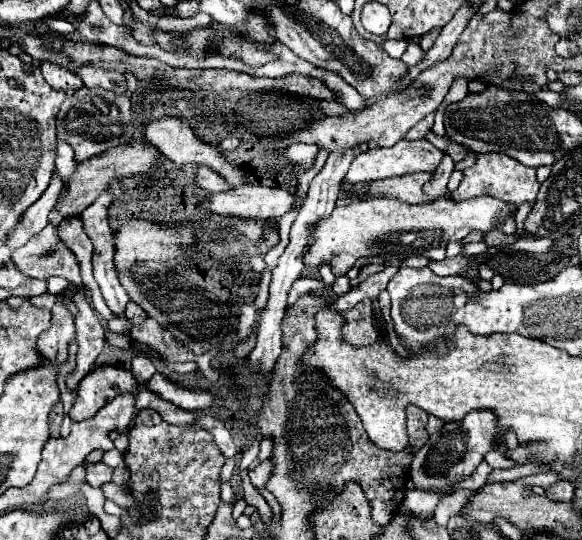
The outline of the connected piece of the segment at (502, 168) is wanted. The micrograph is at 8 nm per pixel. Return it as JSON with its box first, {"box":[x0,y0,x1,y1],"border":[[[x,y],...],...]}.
{"box":[451,153,539,235],"border":[[[479,153],[477,161],[463,171],[463,181],[451,193],[451,199],[453,201],[465,201],[465,199],[473,199],[473,197],[479,197],[479,195],[489,195],[489,197],[495,197],[499,201],[515,205],[513,213],[509,213],[509,217],[505,217],[505,221],[501,223],[501,231],[505,235],[513,235],[515,229],[517,229],[517,223],[515,223],[517,209],[523,203],[535,205],[537,191],[539,191],[539,181],[535,177],[535,169],[533,167],[521,165],[519,161],[513,161],[509,155],[503,155],[503,153]]]}

